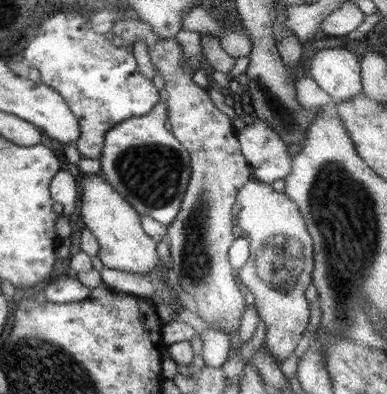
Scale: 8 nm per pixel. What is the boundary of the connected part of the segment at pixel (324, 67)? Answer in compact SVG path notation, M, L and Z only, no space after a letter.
M318 49L308 62L308 70L310 78L333 103L352 99L361 91L360 66L353 50Z

